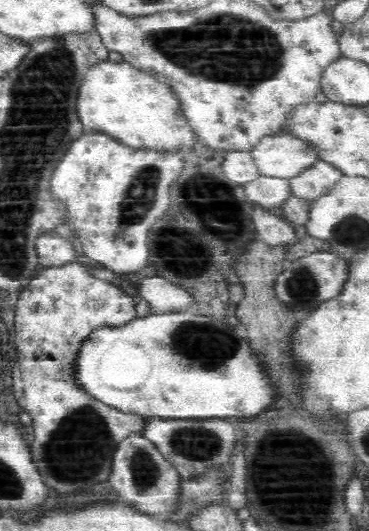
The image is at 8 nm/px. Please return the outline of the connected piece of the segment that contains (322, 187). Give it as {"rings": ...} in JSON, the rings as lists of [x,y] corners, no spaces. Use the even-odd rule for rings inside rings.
{"rings":[[[320,161],[314,168],[302,173],[302,176],[289,181],[294,196],[316,201],[328,194],[345,177],[335,165]]]}

